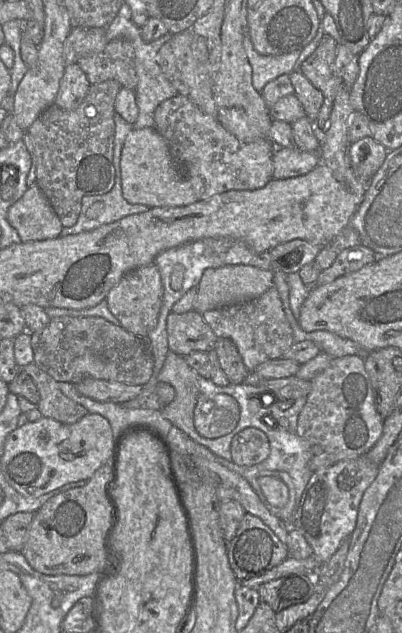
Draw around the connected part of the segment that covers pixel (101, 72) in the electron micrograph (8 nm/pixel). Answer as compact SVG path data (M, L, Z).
M126 39L108 41L101 52L81 57L77 63L85 72L91 84L113 79L118 81L121 87L132 90L135 90L137 87L138 76L136 72L136 55L133 46Z

